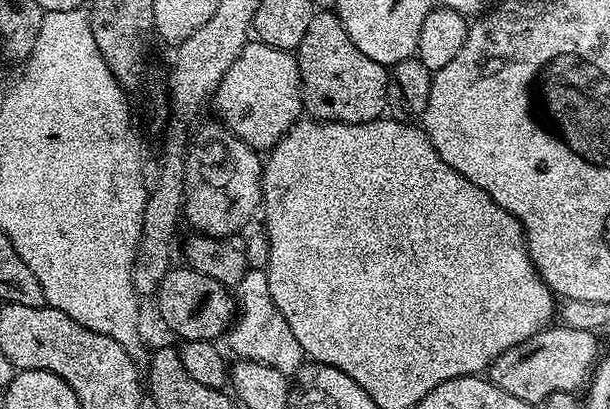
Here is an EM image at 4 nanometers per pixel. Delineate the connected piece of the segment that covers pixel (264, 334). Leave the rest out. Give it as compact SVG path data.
M250 268L234 288L234 297L237 317L230 328L228 339L231 348L238 354L236 356L245 361L266 364L289 376L298 371L303 365L304 353L294 332L290 330L290 324L270 296L267 271Z

